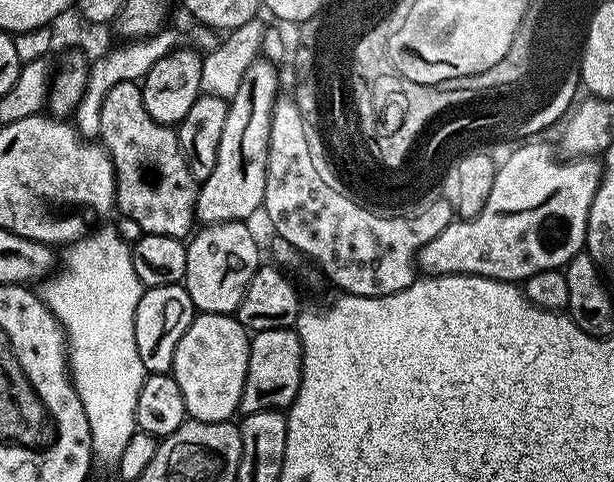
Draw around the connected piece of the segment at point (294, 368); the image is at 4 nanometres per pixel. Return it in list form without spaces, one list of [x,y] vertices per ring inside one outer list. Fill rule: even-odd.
[[[294,328],[264,330],[250,337],[248,374],[244,378],[244,390],[240,394],[238,412],[242,416],[256,414],[260,410],[289,409],[294,403],[302,381],[302,343]]]

